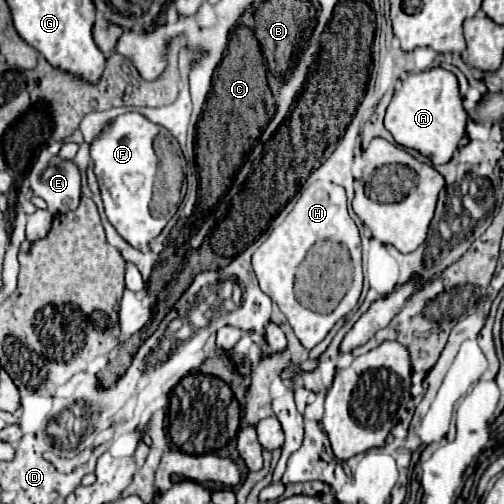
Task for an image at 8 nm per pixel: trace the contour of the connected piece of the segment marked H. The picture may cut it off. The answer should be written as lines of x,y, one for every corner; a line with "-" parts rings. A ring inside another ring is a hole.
314,181
302,189
294,209
286,215
286,219
278,227
274,227
274,231
268,235
268,239
254,251
252,267
258,277
260,289
280,307
280,311
286,315
290,327
294,329
294,333
302,341
302,345
306,349
312,349
326,337
326,333
334,327
334,323
338,319
342,319
348,311
352,311
356,307
360,291
362,291
360,255
362,255
361,238
358,235
356,223
348,215
344,187
330,183
330,181
-
324,239
330,239
330,241
336,241
336,243
342,243
344,247
348,247
350,259
354,265
354,281
352,281
352,289
346,291
346,297
342,297
342,301
338,301
338,305
334,305
334,309
330,313
310,313
310,309
302,309
302,305
298,305
298,299
294,297
294,289
292,289
294,273
298,271
302,257
306,257
306,249
310,249
314,243
324,241

